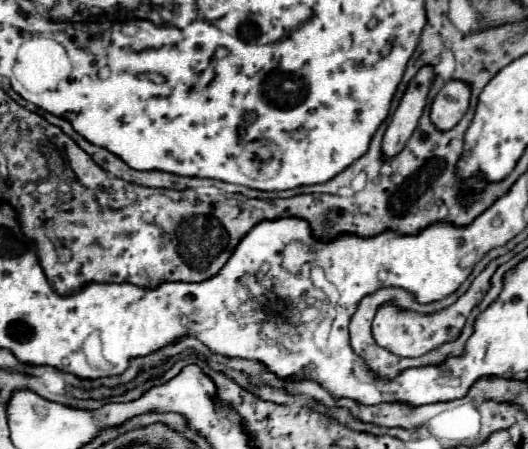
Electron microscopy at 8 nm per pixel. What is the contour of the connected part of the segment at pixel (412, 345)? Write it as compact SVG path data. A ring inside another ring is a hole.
M500 258L492 260L470 284L470 288L466 290L466 294L462 294L452 306L448 306L446 310L440 310L440 312L434 312L434 314L420 314L420 312L412 312L412 310L406 310L406 308L400 308L396 306L394 302L384 302L384 306L380 306L380 310L376 312L376 318L372 322L372 336L374 340L398 354L398 356L422 356L426 352L430 352L432 348L444 344L446 340L454 340L458 338L464 322L466 322L466 316L470 314L470 310L480 302L480 298L486 294L486 290L490 288L490 276L494 274L494 270L500 266Z

